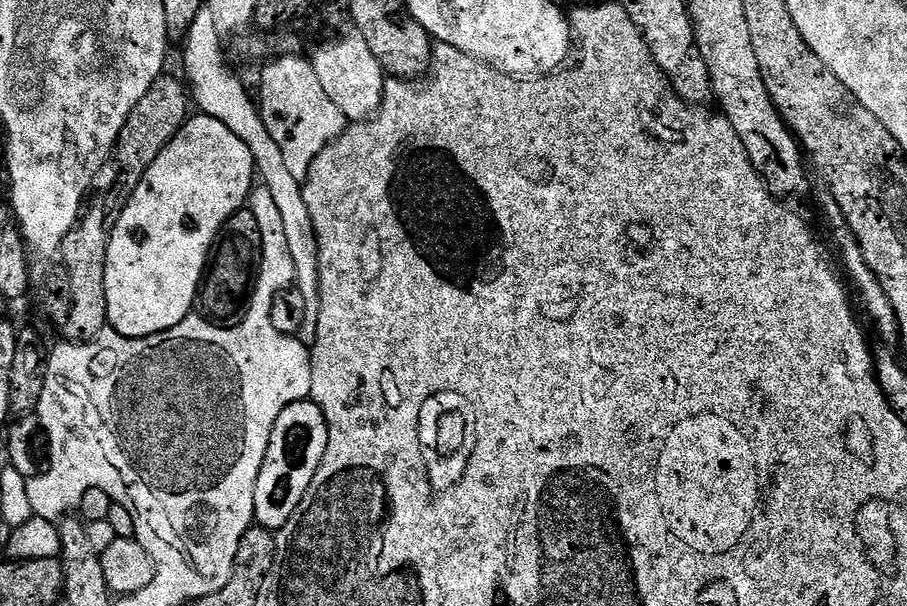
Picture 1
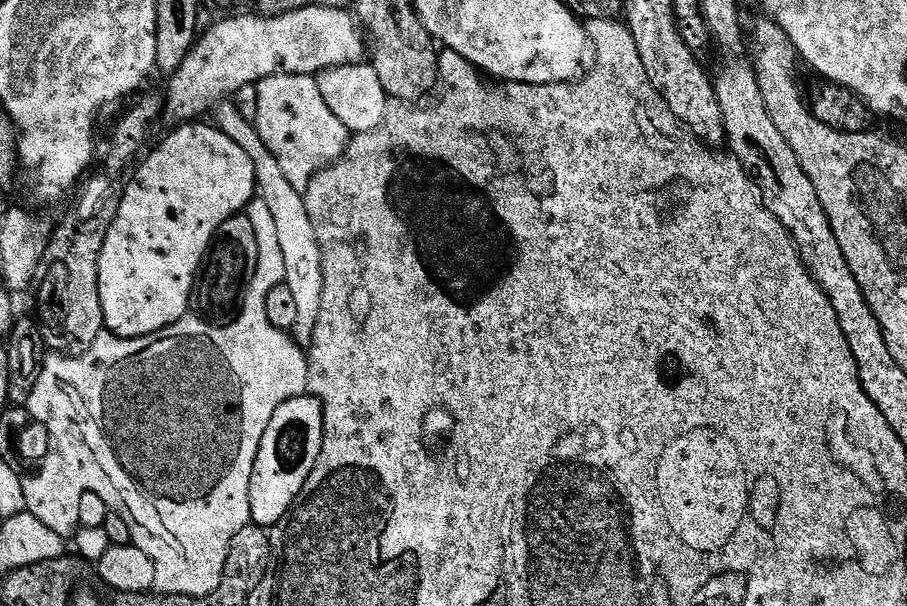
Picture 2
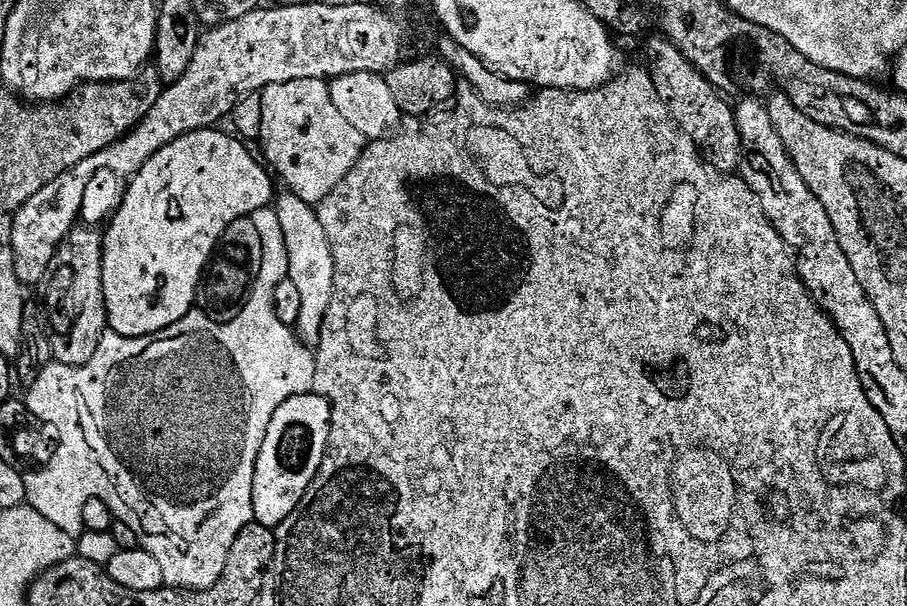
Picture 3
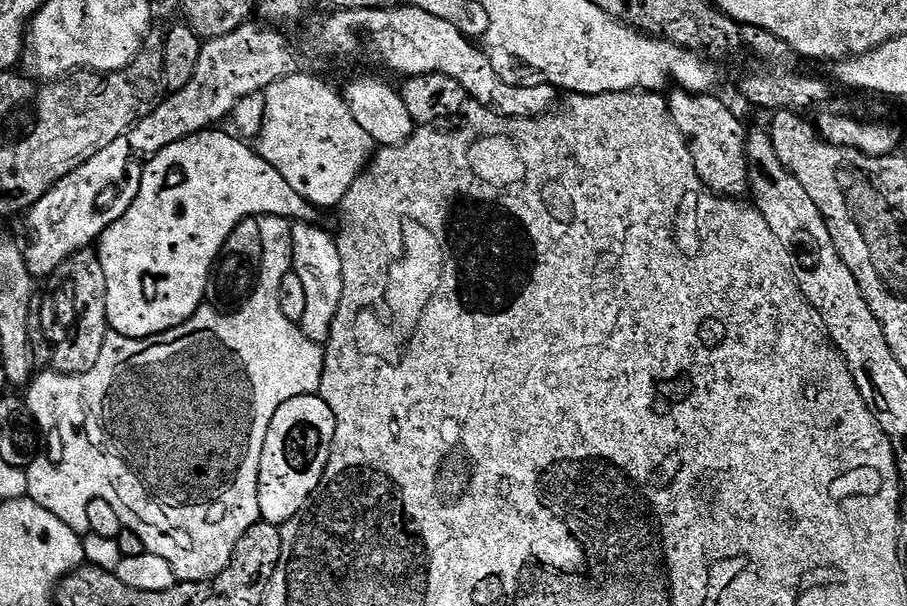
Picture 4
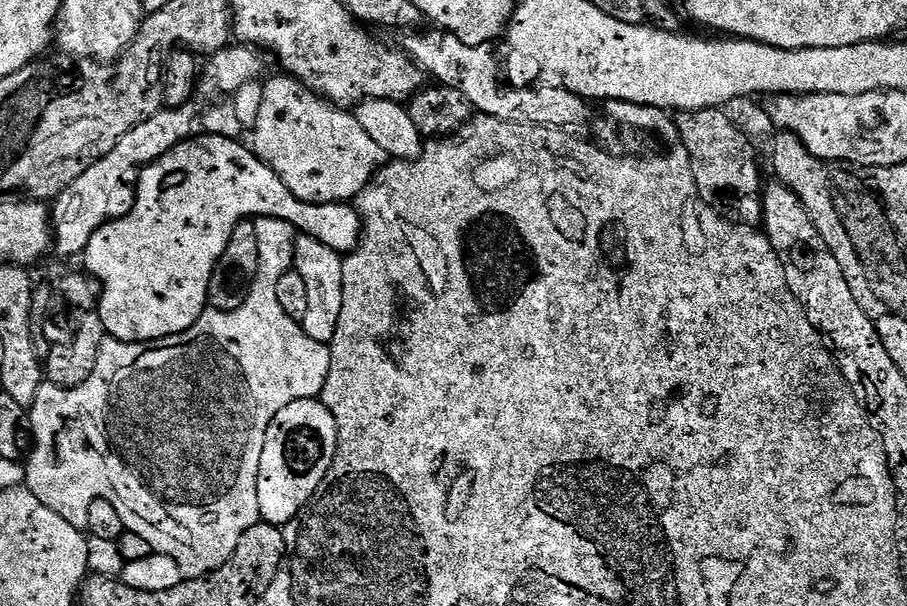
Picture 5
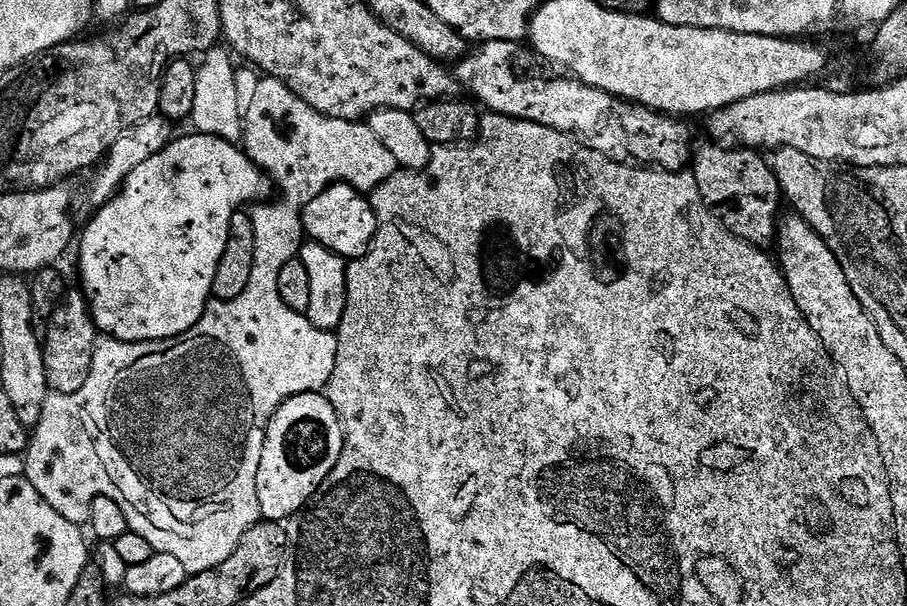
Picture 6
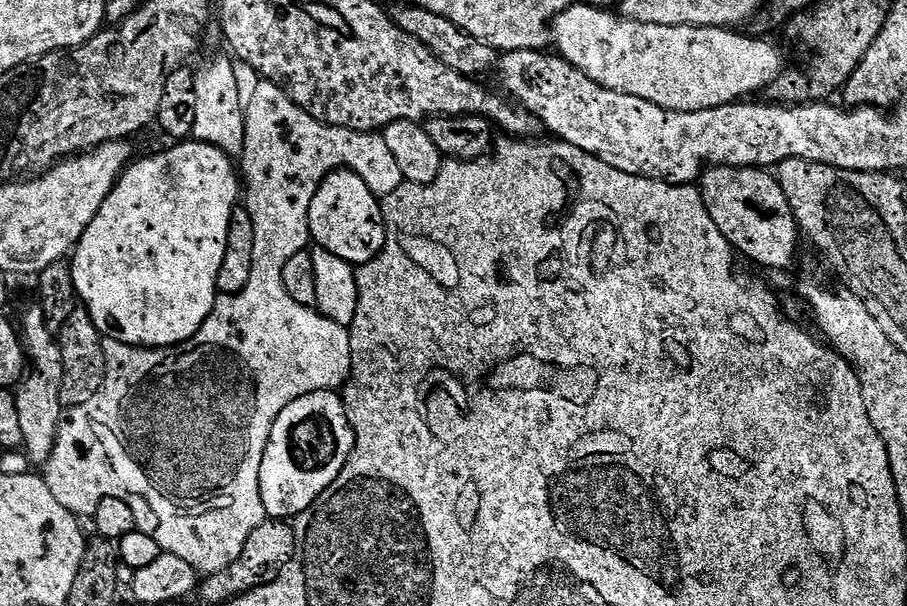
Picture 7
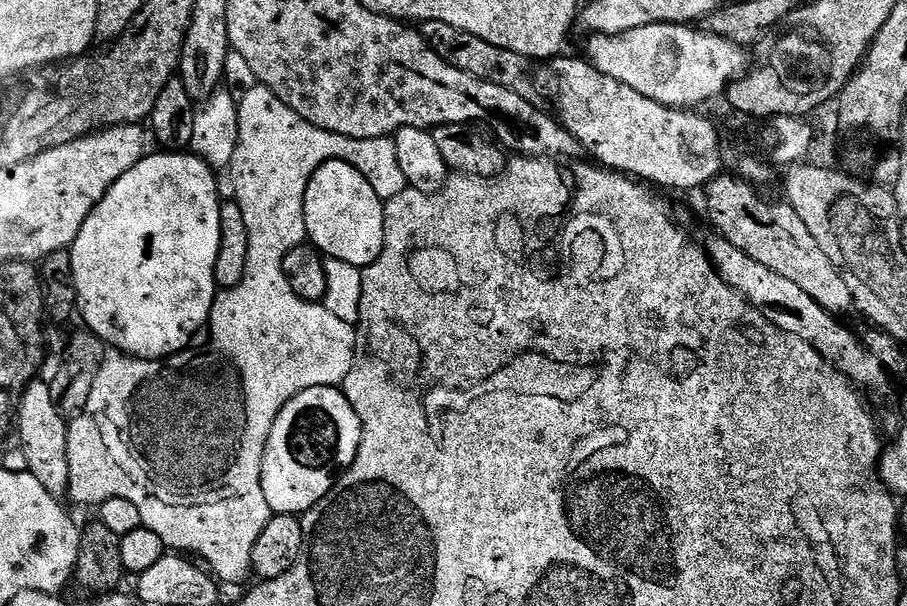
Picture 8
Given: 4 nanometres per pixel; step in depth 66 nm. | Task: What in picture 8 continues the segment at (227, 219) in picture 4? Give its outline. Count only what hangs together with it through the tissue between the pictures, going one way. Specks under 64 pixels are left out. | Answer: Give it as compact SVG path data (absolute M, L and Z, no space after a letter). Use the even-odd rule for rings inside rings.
M160 150L157 156L145 155L133 168L126 170L114 186L110 186L107 194L100 199L98 206L82 222L82 230L78 230L78 238L70 249L72 254L72 286L76 289L76 302L79 315L84 315L87 331L103 340L109 349L124 353L125 356L137 356L143 360L166 360L175 357L196 335L205 331L208 315L212 312L212 303L216 301L216 279L214 278L214 262L218 262L218 246L220 245L220 206L222 195L216 185L217 173L202 157L188 150ZM345 160L326 162L320 167L318 179L308 189L308 240L329 260L350 262L350 266L361 270L368 268L384 249L384 205L385 201L374 194L374 186L370 186L370 182L366 182L364 175L354 166L350 166Z

